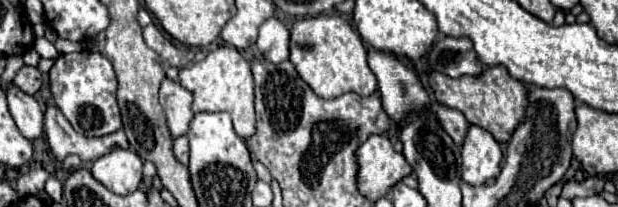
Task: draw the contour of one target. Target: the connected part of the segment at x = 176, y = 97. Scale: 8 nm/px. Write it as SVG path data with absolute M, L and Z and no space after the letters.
M163 79L161 91L159 91L159 103L165 109L169 131L173 137L185 135L189 129L189 119L193 119L191 111L191 101L193 95L185 87L179 85L179 81L173 79Z

